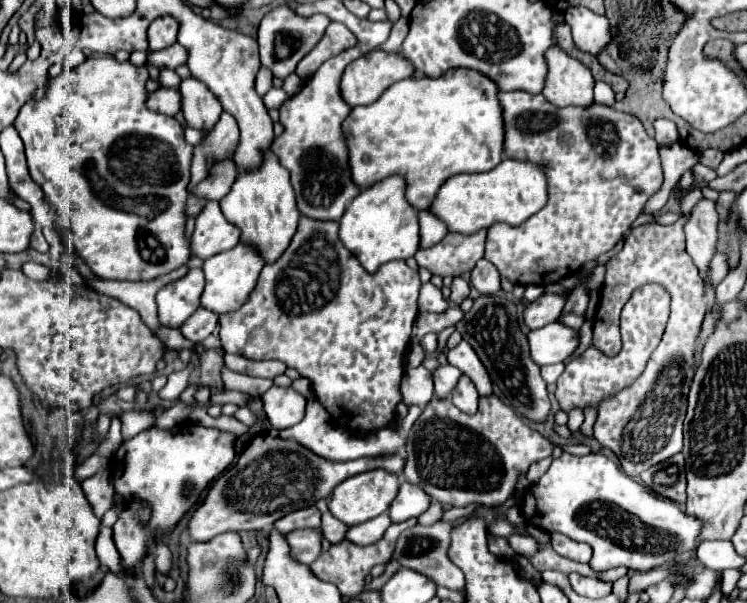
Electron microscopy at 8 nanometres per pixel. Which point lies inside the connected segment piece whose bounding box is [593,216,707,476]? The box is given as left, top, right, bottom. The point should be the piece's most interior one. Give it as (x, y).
(642, 423)

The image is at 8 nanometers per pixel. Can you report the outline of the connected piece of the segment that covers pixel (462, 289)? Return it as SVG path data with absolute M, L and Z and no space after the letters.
M459 276L453 279L450 289L451 294L449 300L460 305L462 301L469 296L471 286L468 281Z

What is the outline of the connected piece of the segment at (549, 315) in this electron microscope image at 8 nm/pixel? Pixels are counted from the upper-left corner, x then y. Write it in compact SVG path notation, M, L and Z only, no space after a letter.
M541 294L535 302L525 304L523 324L529 330L537 330L537 328L543 328L545 324L551 324L559 320L563 304L565 304L565 298L557 294Z

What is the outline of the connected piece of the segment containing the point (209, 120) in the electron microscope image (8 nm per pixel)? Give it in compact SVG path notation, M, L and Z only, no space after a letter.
M193 76L181 80L179 92L183 102L181 110L185 114L187 126L211 130L213 124L219 120L219 114L223 112L219 98L201 80Z

